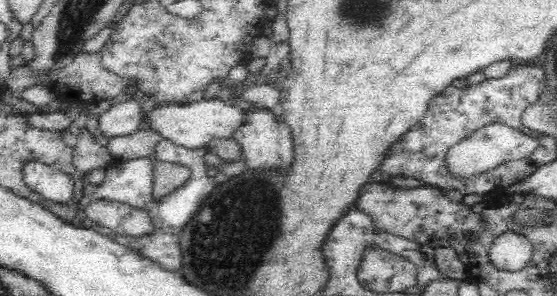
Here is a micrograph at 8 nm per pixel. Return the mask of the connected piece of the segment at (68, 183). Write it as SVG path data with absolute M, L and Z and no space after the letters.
M38 161L29 162L24 170L25 183L45 199L66 202L73 196L73 180L69 174Z

